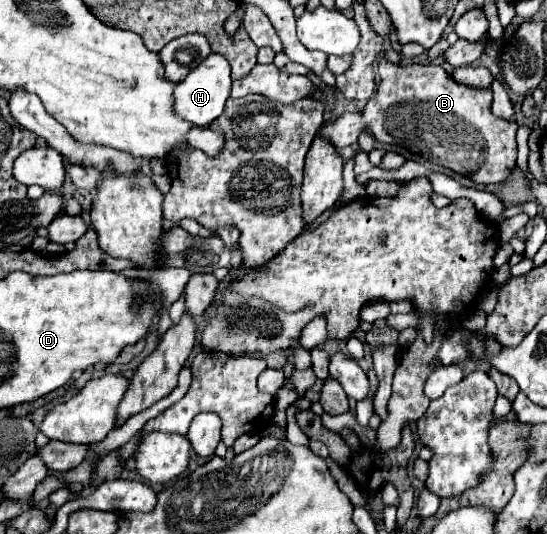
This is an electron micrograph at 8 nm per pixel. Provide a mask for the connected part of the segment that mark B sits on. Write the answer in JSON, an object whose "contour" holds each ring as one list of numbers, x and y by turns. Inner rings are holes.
{"contour":[[382,59,378,63,378,75,380,75,378,89,370,97,370,101,366,103,364,109,360,109,358,113,344,113,332,125,322,127,322,135,326,139,330,139,336,149,354,145,358,141,358,135,362,131,370,129,374,133,376,141,388,143,388,145,398,145,398,147,404,145,406,149,422,155,424,159,444,165,460,175,466,175,466,171,468,171,470,177,474,179,474,183,488,185,488,183,506,181,510,177,510,173,516,167,516,155,518,155,518,149,516,149,518,125,516,125,516,121,500,119,490,111,490,107,492,107,492,89,490,87,474,89,468,85,460,85,452,79,452,75,448,75,436,63,430,63,430,65,412,63,406,67,398,67,398,65,392,65,386,59],[466,163,470,163,470,165,474,163,480,167,466,169]]}

